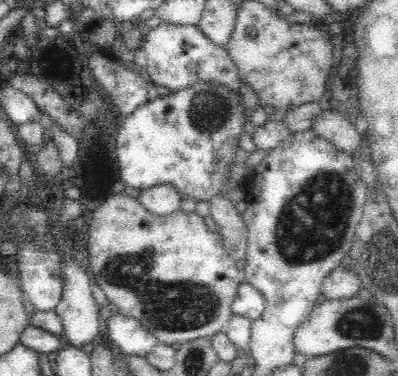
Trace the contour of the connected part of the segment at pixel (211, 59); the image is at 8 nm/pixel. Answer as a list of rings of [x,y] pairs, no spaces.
[[[162,21],[156,28],[146,29],[145,32],[147,36],[143,39],[143,48],[145,56],[148,58],[145,75],[147,75],[151,84],[163,90],[163,92],[184,90],[184,88],[188,88],[196,82],[213,82],[225,86],[232,92],[239,92],[241,80],[230,54],[225,47],[214,45],[214,42],[204,35],[197,25],[176,25]]]

